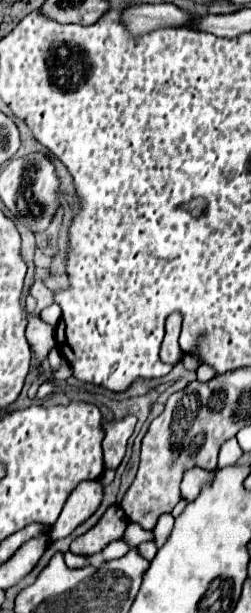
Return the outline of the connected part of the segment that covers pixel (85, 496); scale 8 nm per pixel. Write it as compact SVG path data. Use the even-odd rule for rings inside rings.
M84 481L80 483L72 495L68 497L68 503L64 505L58 521L50 529L52 539L62 539L70 535L84 519L88 519L103 499L103 486L98 481Z

